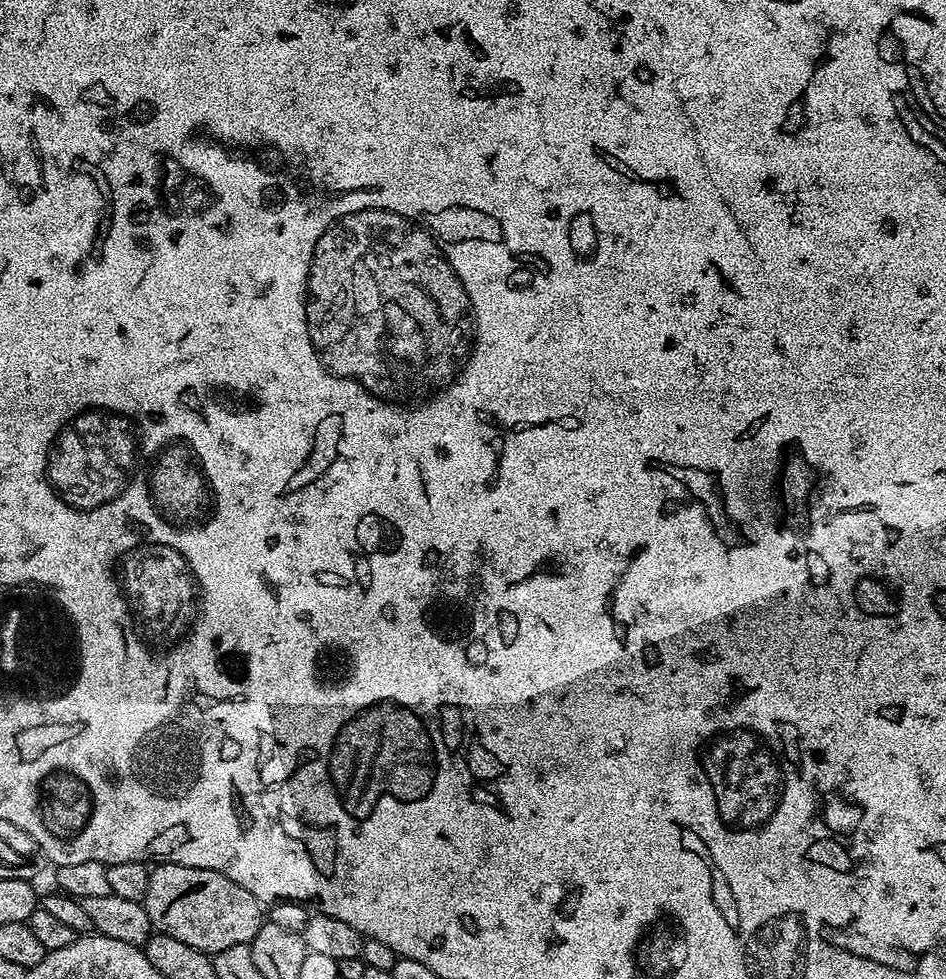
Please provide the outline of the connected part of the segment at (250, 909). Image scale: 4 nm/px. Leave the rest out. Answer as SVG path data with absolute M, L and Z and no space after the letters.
M167 862L157 863L155 867L148 873L148 885L142 903L156 932L178 938L178 942L186 942L186 946L194 946L194 950L199 952L215 954L230 950L230 946L251 945L254 934L258 934L260 927L266 923L266 908L262 901L254 898L250 890L238 886L238 882L226 878L226 874Z

